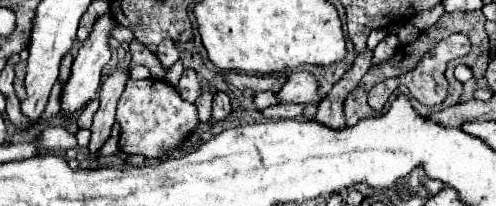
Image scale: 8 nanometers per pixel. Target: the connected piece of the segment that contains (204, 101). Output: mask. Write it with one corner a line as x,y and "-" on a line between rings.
203,90
203,94
195,100
195,106
197,106
197,110
199,110
199,122
201,122
201,124
209,124
209,122
211,122
213,96
215,96
215,92

